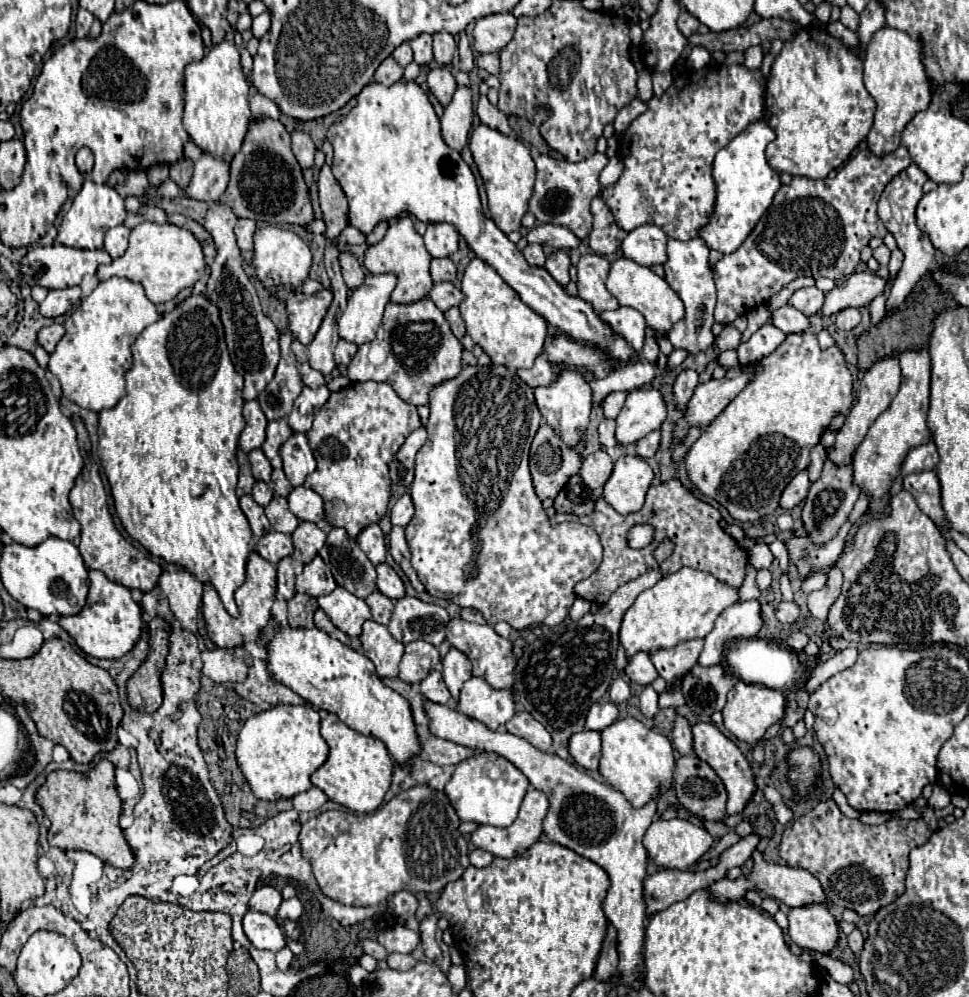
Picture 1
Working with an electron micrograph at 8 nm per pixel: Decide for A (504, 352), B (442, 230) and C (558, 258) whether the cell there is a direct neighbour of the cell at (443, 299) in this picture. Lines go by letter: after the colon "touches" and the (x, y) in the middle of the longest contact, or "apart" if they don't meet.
A: touches (463, 296)
B: apart
C: apart

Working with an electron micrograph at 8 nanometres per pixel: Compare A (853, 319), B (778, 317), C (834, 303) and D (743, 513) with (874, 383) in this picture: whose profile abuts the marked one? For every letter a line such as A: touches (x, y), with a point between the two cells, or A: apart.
A: apart
B: apart
C: apart
D: touches (852, 405)

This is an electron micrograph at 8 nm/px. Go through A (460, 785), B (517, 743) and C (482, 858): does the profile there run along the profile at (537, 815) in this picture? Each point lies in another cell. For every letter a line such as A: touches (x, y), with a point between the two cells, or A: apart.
A: touches (514, 819)
B: touches (548, 807)
C: touches (484, 850)

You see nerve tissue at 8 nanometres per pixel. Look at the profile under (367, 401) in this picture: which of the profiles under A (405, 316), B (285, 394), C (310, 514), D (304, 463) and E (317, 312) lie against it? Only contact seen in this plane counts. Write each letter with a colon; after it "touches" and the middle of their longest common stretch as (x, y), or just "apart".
A: touches (390, 386)
B: apart
C: touches (321, 497)
D: touches (313, 455)
E: apart

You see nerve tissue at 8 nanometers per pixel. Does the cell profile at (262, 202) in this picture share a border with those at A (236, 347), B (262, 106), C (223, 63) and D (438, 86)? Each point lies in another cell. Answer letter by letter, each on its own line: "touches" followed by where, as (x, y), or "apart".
A: touches (230, 208)
B: touches (265, 118)
C: touches (243, 141)
D: apart

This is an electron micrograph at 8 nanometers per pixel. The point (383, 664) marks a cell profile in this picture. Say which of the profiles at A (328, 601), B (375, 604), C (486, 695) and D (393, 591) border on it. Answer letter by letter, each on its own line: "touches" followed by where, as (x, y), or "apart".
A: touches (362, 625)
B: touches (379, 622)
C: apart
D: apart

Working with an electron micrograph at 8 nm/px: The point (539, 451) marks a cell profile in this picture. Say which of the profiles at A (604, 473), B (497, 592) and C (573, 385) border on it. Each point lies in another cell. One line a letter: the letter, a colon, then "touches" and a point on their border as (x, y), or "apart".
A: touches (580, 465)
B: touches (528, 464)
C: touches (559, 436)

